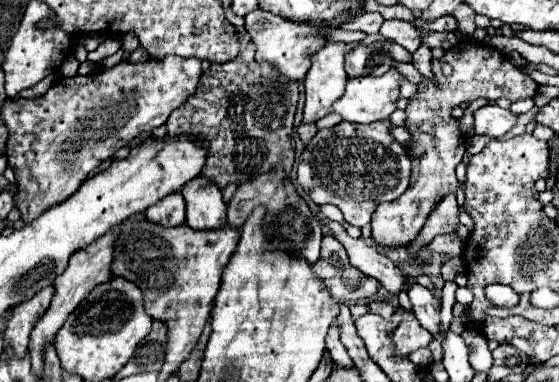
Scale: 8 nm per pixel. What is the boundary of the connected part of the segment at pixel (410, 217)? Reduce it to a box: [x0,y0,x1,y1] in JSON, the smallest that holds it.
[372,43,538,249]

